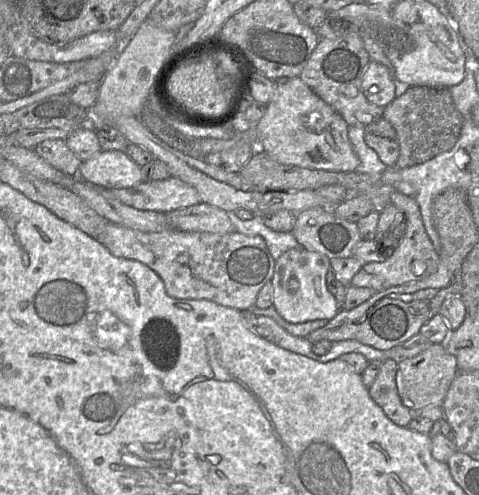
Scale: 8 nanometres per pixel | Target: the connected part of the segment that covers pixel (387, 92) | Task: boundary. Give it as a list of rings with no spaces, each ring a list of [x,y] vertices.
[[[371,61],[364,71],[361,89],[365,98],[382,108],[395,98],[395,83],[391,70],[384,64]]]

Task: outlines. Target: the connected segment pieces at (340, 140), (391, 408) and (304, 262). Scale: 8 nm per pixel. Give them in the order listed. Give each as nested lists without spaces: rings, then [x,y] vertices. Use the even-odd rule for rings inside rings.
[[[299,77],[276,80],[277,90],[266,104],[266,112],[254,125],[255,152],[263,151],[274,160],[287,165],[331,172],[353,172],[359,165],[359,158],[349,140],[349,125],[329,104],[322,100]]]
[[[393,359],[383,361],[379,373],[368,391],[374,402],[393,423],[400,427],[407,427],[416,412],[407,408],[398,394],[397,369],[397,361]]]
[[[297,247],[286,251],[275,262],[271,283],[273,304],[279,315],[291,323],[305,323],[313,320],[331,320],[339,311],[334,296],[326,285],[326,274],[330,269],[327,256]]]

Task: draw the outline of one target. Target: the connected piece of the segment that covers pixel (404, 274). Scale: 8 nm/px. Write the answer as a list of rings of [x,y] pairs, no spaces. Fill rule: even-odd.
[[[393,188],[389,202],[402,211],[405,216],[405,235],[399,246],[387,259],[382,262],[364,263],[362,267],[367,273],[380,277],[386,288],[423,280],[437,270],[439,263],[439,255],[425,230],[421,212],[415,199],[399,189]]]

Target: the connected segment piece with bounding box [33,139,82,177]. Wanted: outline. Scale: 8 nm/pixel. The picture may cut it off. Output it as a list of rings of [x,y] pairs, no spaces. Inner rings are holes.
[[[45,140],[33,148],[50,165],[71,177],[78,177],[82,161],[70,150],[65,140]]]

